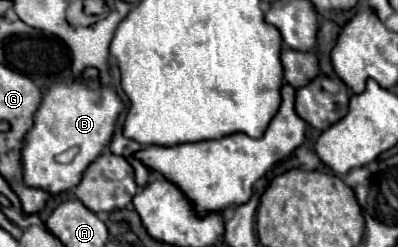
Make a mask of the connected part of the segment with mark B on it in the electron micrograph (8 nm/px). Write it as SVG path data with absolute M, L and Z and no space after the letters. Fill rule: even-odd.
M85 68L79 78L67 82L53 82L43 96L43 102L35 114L33 128L27 132L21 148L21 166L23 178L27 186L41 188L49 194L61 194L73 190L83 170L101 154L103 146L109 144L115 120L123 108L121 98L113 88L105 88L97 84L99 70ZM99 86L99 88L91 88ZM73 146L79 146L79 154L73 158L71 164L57 164L53 158Z

